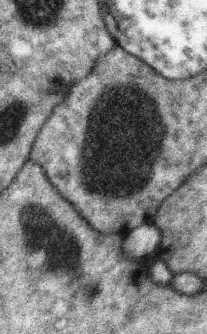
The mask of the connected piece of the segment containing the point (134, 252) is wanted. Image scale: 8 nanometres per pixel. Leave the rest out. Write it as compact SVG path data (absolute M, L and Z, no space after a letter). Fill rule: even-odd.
M142 224L123 235L120 252L127 259L151 258L161 244L161 232L154 224Z

